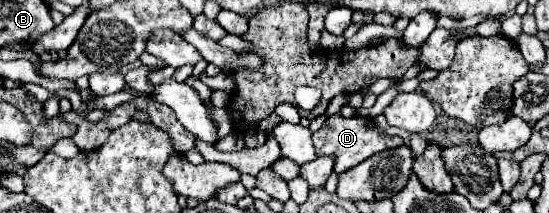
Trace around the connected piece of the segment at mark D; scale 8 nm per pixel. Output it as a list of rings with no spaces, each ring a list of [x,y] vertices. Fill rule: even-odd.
[[[338,114],[326,118],[326,122],[322,124],[320,130],[316,130],[312,134],[314,140],[314,148],[316,148],[316,156],[330,156],[334,158],[334,172],[342,174],[350,168],[354,168],[356,164],[360,164],[362,160],[382,152],[382,150],[390,150],[390,148],[398,148],[402,146],[402,138],[400,136],[388,136],[384,134],[372,118],[342,118]]]

